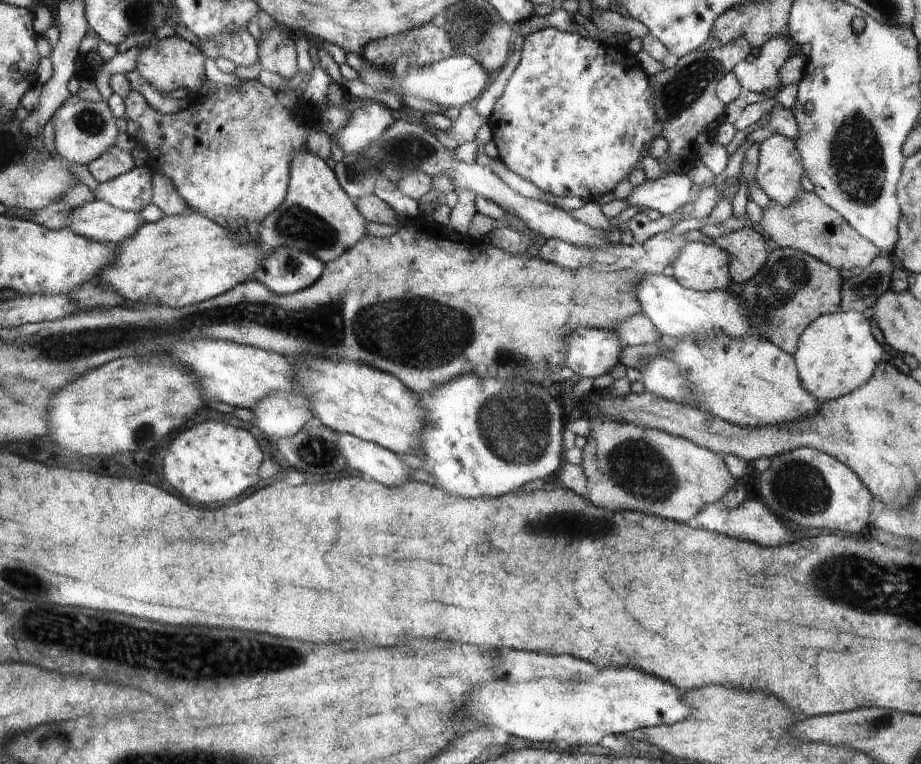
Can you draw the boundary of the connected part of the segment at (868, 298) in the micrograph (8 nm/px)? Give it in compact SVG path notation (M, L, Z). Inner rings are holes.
M878 255L858 276L842 281L842 311L866 312L891 290L892 273L897 262L891 256Z

